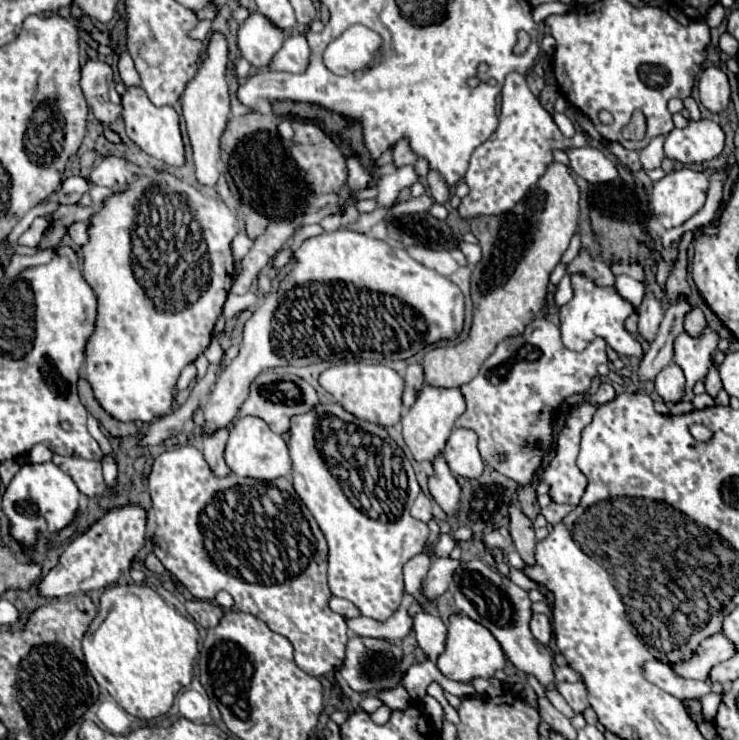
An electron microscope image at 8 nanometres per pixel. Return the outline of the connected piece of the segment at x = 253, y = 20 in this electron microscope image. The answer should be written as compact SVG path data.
M261 13L249 15L249 19L237 31L237 43L241 55L257 69L267 69L273 53L281 49L285 41L285 33L277 29L269 19Z

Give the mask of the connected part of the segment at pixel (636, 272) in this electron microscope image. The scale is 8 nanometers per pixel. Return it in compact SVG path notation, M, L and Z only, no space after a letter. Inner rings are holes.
M631 263L631 265L611 265L611 271L613 271L613 275L625 273L629 277L637 279L637 281L645 281L645 273L643 273L643 267L639 263Z

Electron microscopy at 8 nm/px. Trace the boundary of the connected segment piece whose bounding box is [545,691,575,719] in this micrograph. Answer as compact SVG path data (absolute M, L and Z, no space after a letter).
M545 691L547 693L547 699L565 715L565 717L569 717L569 719L573 719L575 717L575 713L573 713L573 709L567 705L567 701L561 697L561 693L559 691Z

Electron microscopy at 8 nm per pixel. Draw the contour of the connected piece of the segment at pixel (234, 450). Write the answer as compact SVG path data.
M239 417L237 423L229 429L229 439L225 447L225 461L229 469L239 477L255 477L255 479L267 479L273 481L277 477L285 477L291 473L291 459L287 443L281 439L281 435L273 433L265 421L259 417Z

